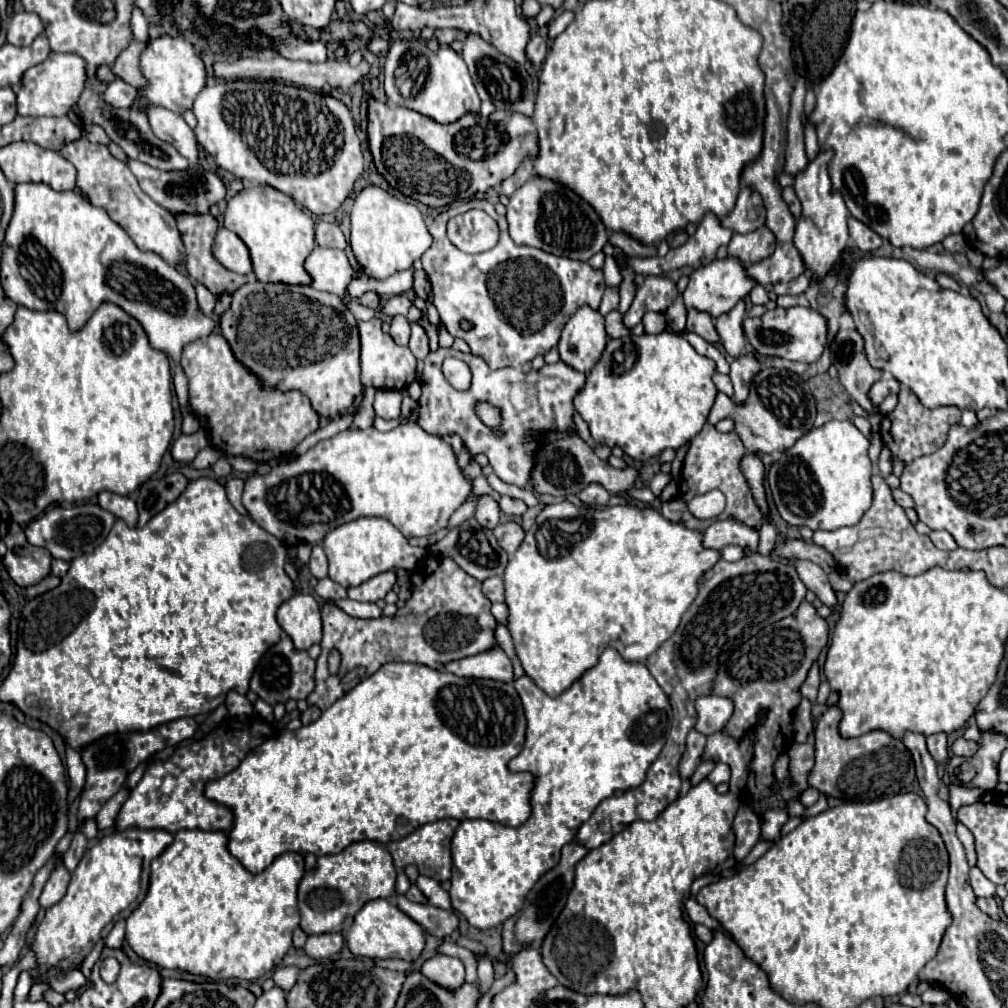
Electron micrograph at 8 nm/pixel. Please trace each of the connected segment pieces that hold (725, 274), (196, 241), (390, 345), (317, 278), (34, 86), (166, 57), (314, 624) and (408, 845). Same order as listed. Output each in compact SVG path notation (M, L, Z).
M727 256L725 260L713 260L709 264L697 268L689 276L689 284L685 288L683 300L685 300L687 308L697 308L697 310L707 312L713 318L717 318L723 312L729 312L743 296L747 296L755 284L757 282L747 274L747 266L739 258Z
M175 214L175 220L177 220L177 228L181 232L181 240L185 244L185 270L189 272L191 278L195 278L197 282L205 284L215 296L221 296L221 294L233 294L237 288L241 288L243 284L249 282L247 276L241 276L241 274L233 274L231 270L225 270L225 266L221 266L215 258L213 258L213 252L211 252L211 246L213 246L213 238L217 234L217 220L211 216L211 214Z
M373 318L373 322L359 322L361 334L361 382L363 386L375 386L381 390L403 390L415 378L417 360L413 358L407 346L397 346L389 334L381 330L381 320Z
M315 246L305 260L305 270L311 276L311 286L315 290L333 292L343 296L347 284L353 278L353 268L343 250Z
M51 52L43 64L33 66L23 74L21 90L17 94L19 116L65 116L77 104L85 80L85 62L79 56Z
M163 36L147 44L147 50L141 56L141 72L149 80L145 90L139 90L139 98L135 102L135 110L139 110L139 102L145 98L157 106L163 106L173 112L183 112L193 106L195 96L205 88L209 70L199 58L199 52L183 38L183 36Z
M295 594L277 610L279 626L291 636L297 650L309 650L321 642L319 604L309 594Z
M451 818L437 820L437 822L421 826L419 830L411 832L409 836L405 836L401 840L389 842L387 850L393 856L395 868L403 870L407 864L413 864L413 866L419 868L419 874L423 874L427 878L433 878L437 882L447 882L451 878L451 866L453 866L449 846L451 846L451 838L453 838L453 832L457 830L457 826L459 826L459 820L451 820Z

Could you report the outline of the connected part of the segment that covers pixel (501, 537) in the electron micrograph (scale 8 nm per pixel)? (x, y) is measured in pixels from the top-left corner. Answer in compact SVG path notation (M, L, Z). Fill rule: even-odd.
M511 520L511 522L507 522L507 524L499 524L493 532L495 532L501 548L503 548L507 554L513 554L513 552L521 546L521 542L523 542L523 538L525 538L525 530L523 530L521 524L515 522L515 520Z

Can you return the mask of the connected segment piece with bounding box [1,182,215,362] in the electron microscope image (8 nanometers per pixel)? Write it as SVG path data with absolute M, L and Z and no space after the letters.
M23 182L15 186L13 218L1 244L1 284L15 304L31 310L61 312L67 318L71 332L83 328L103 302L113 302L141 322L155 350L165 352L175 362L179 362L183 346L209 336L215 328L215 322L201 314L195 288L183 272L167 264L159 254L139 250L127 232L85 196L77 192L57 192L43 182Z

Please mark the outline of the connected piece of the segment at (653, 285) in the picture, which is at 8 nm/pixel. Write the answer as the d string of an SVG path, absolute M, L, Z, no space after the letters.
M645 276L643 284L639 286L635 300L627 314L623 314L623 322L627 328L635 328L645 312L665 312L673 300L677 298L677 286L669 278L661 276Z

